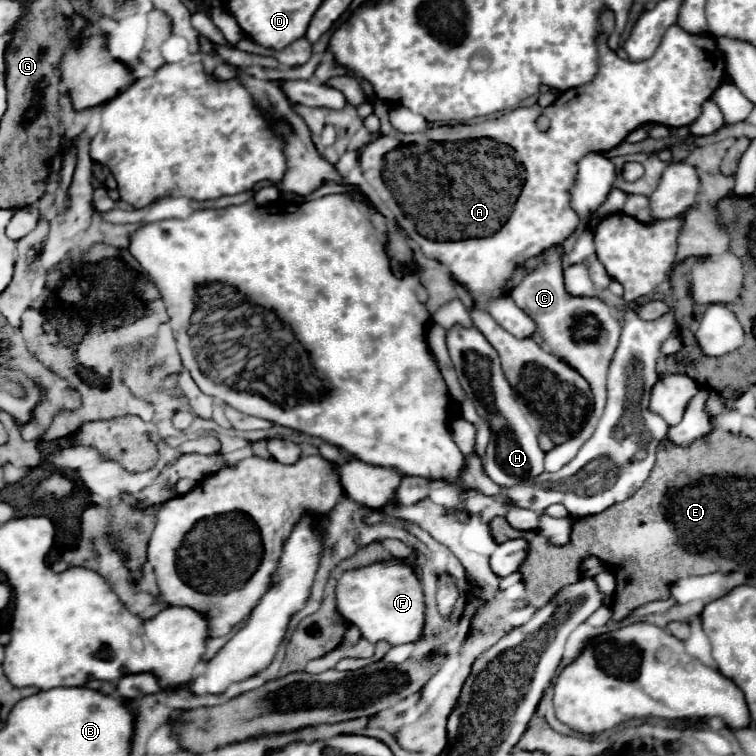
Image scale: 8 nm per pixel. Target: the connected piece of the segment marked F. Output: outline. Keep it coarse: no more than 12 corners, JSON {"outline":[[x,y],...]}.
{"outline":[[395,559],[347,571],[337,609],[371,643],[421,637],[423,585]]}

